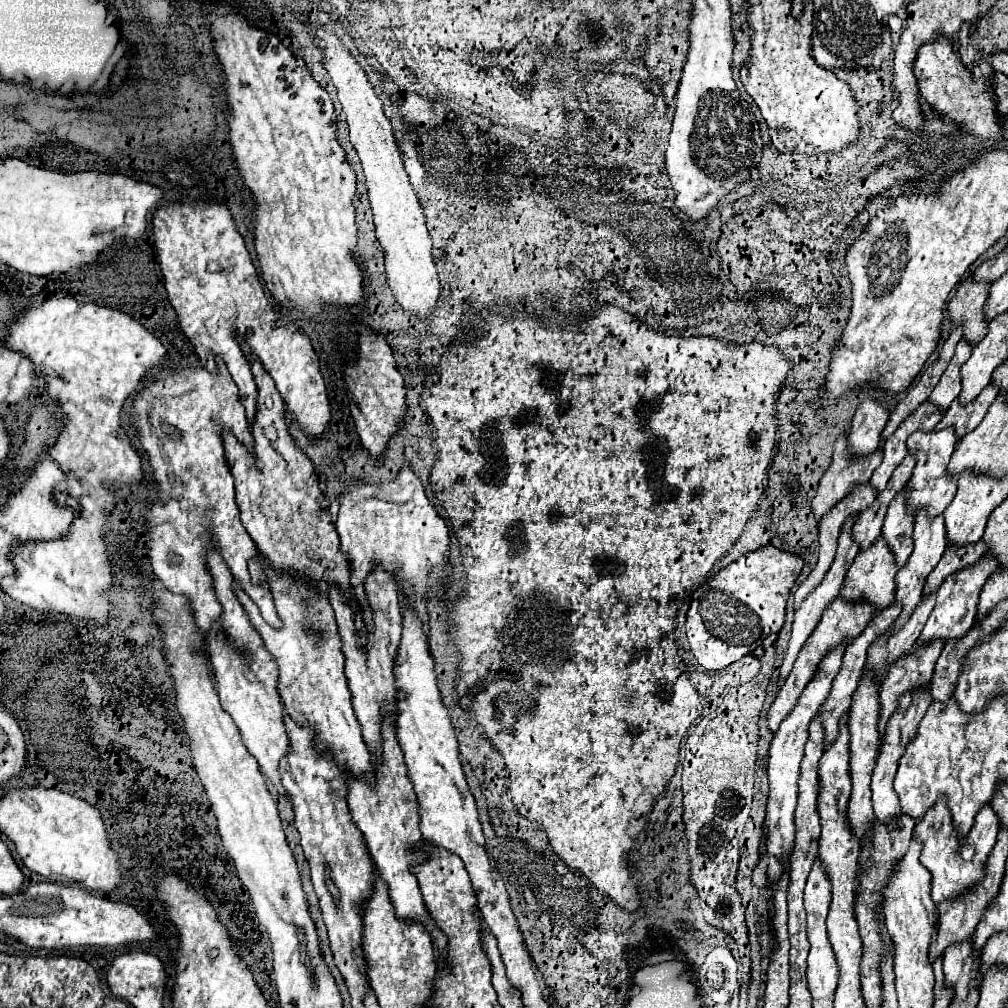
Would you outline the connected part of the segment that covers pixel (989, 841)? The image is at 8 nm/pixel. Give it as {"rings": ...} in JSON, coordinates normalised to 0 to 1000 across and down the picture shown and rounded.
{"rings":[[[932,792],[920,804],[920,808],[910,815],[906,827],[908,831],[912,831],[912,835],[916,835],[914,855],[926,867],[924,889],[928,897],[939,891],[947,891],[949,887],[955,887],[955,883],[961,883],[963,879],[967,879],[967,875],[975,871],[975,859],[981,851],[983,841],[987,839],[989,825],[991,825],[991,810],[985,806],[983,798],[977,798],[975,804],[971,804],[965,821],[959,829],[951,829],[951,825],[947,823],[938,792]]]}

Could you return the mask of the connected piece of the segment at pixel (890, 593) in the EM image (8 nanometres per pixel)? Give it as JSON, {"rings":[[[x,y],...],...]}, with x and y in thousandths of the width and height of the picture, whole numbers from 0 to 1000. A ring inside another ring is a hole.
{"rings":[[[872,532],[864,544],[854,546],[848,552],[848,556],[846,556],[846,560],[838,571],[838,581],[834,585],[834,591],[840,593],[842,597],[852,595],[852,593],[862,595],[864,599],[870,601],[870,605],[868,605],[868,609],[870,609],[874,603],[882,601],[888,595],[888,569],[890,567],[892,567],[892,562],[888,558],[888,552],[884,550],[884,544],[880,542],[878,534]]]}

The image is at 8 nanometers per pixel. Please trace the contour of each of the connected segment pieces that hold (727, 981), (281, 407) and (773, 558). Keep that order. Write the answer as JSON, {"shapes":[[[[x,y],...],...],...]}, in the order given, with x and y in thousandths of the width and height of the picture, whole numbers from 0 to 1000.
{"shapes":[[[[709,940],[693,960],[693,980],[709,994],[723,994],[731,980],[731,954],[723,940]]],[[[243,341],[239,345],[249,359],[249,369],[255,381],[255,409],[249,421],[251,446],[239,440],[229,427],[219,429],[223,456],[233,474],[233,494],[239,518],[273,565],[287,563],[291,567],[303,567],[318,587],[326,587],[328,579],[336,579],[342,589],[350,593],[344,552],[336,548],[336,534],[326,510],[326,498],[316,484],[311,458],[293,440],[285,427],[283,401],[273,379],[265,373],[265,367],[261,367],[261,361],[249,345]]],[[[751,544],[749,548],[737,550],[733,556],[715,563],[701,575],[701,581],[705,581],[705,585],[725,589],[725,593],[729,593],[729,597],[737,597],[737,601],[745,601],[745,605],[753,609],[753,617],[757,617],[757,629],[771,629],[779,617],[783,585],[795,569],[795,563],[797,556],[785,548],[777,548],[773,544]]]]}

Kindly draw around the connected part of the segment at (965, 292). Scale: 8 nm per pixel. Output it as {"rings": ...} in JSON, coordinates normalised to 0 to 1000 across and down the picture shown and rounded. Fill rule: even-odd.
{"rings":[[[961,274],[951,282],[949,292],[947,296],[943,296],[939,306],[945,321],[955,323],[955,329],[957,329],[955,335],[959,335],[965,343],[973,339],[979,331],[981,317],[977,315],[975,304],[981,296],[981,286],[983,286],[983,280],[967,280],[965,274]],[[967,313],[971,317],[969,327],[967,327]]]}

